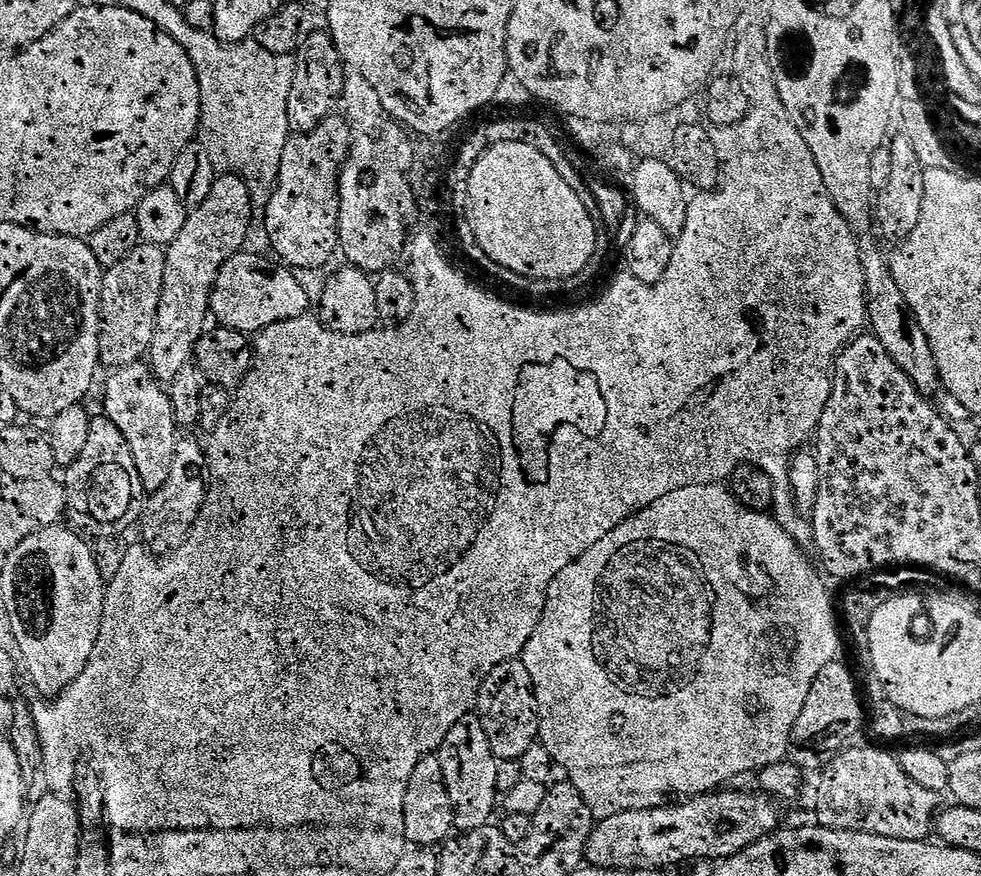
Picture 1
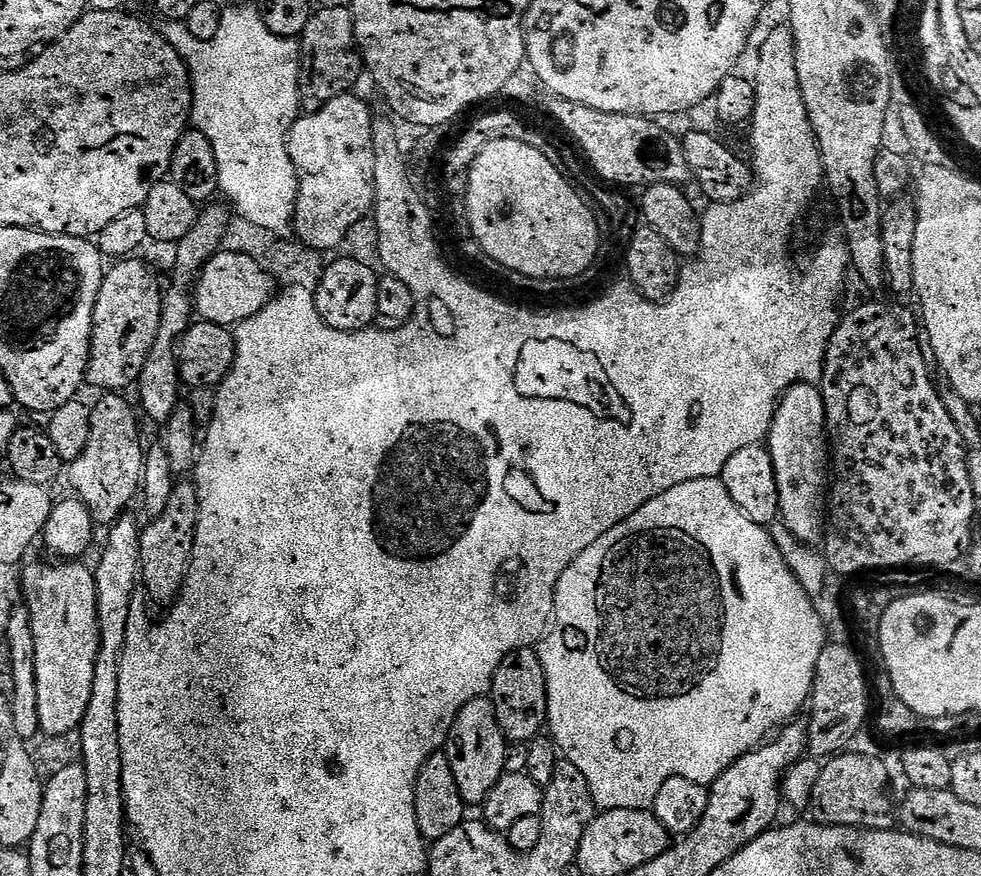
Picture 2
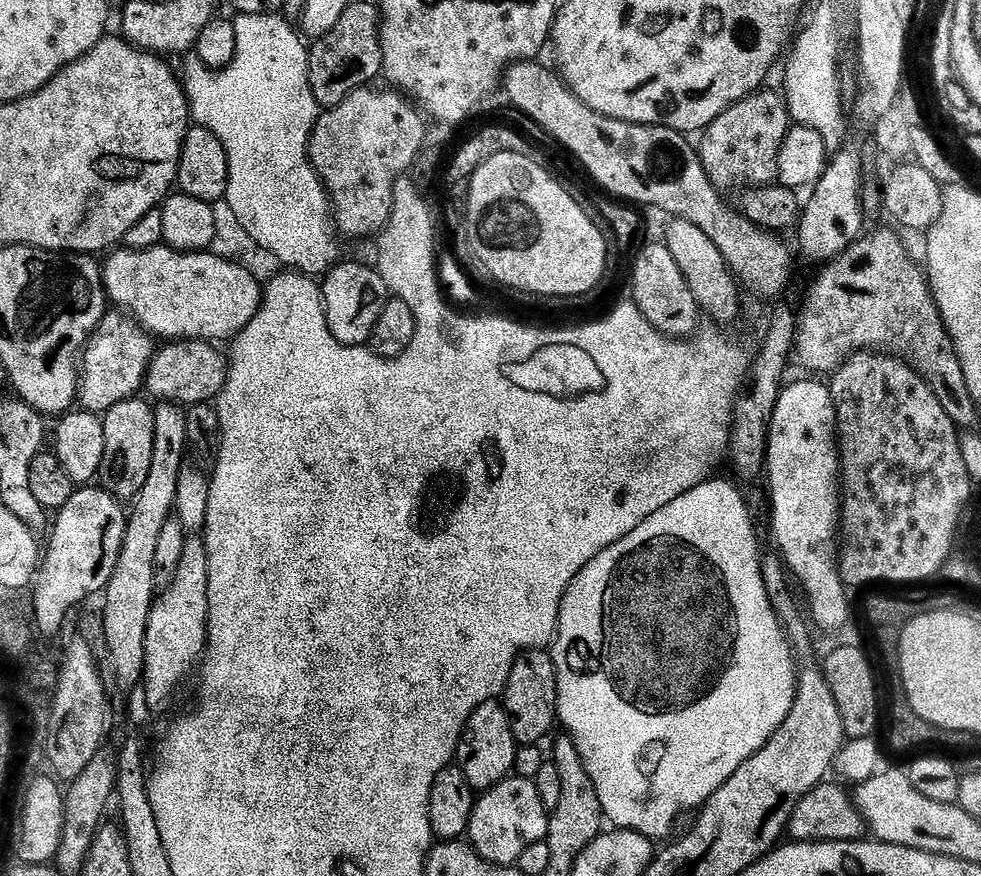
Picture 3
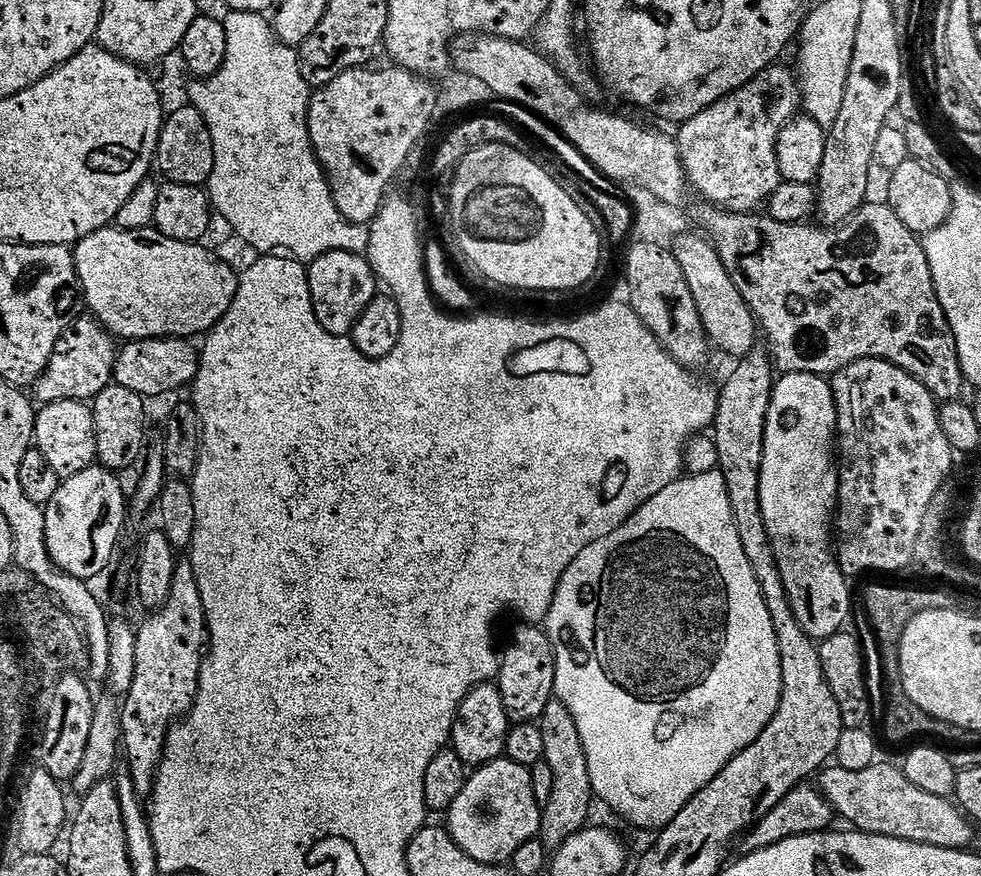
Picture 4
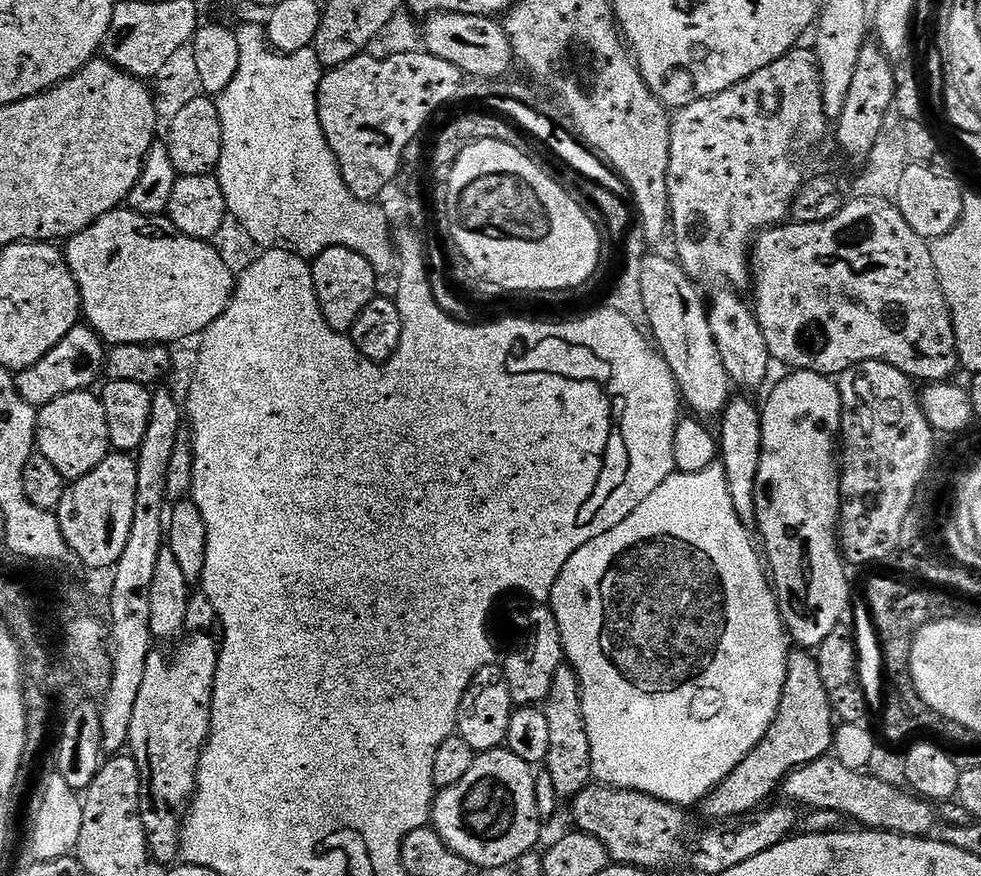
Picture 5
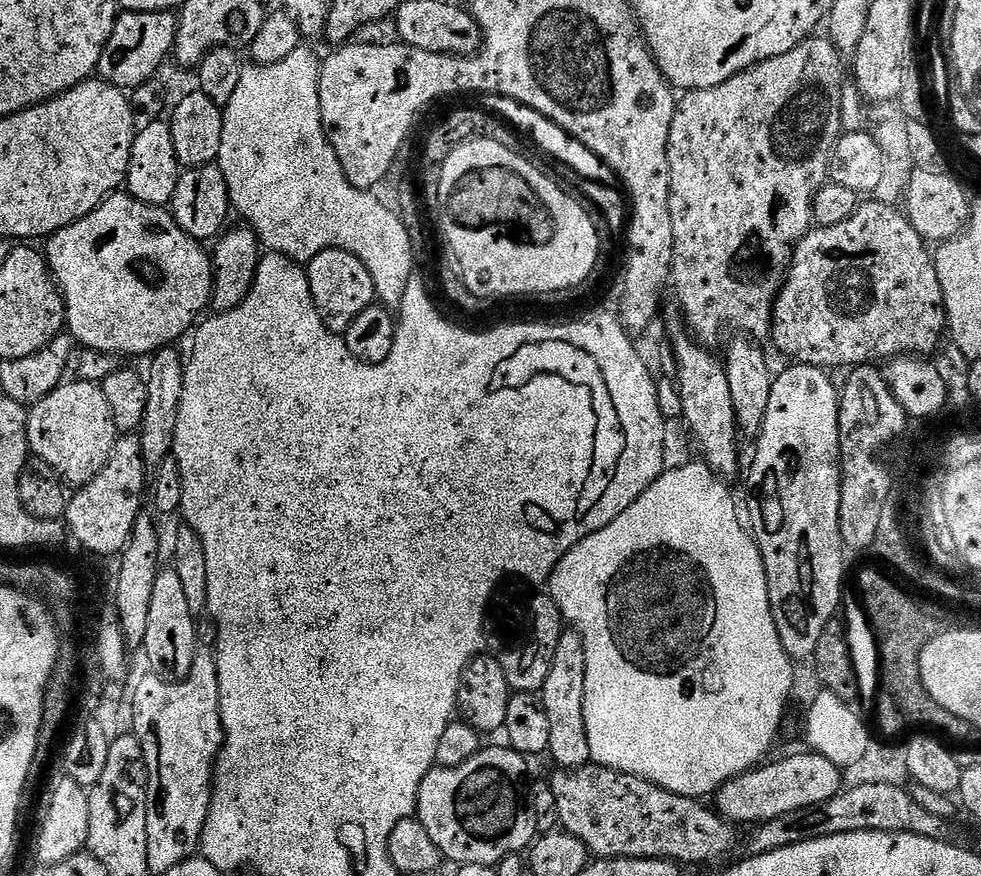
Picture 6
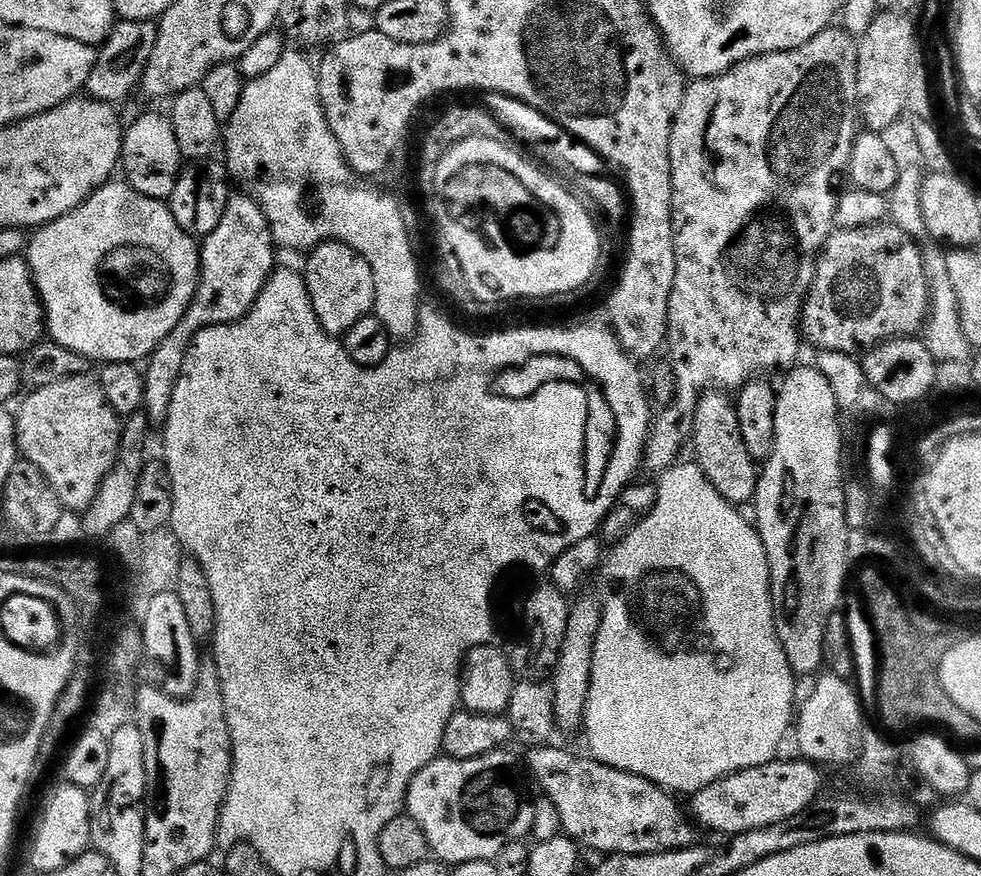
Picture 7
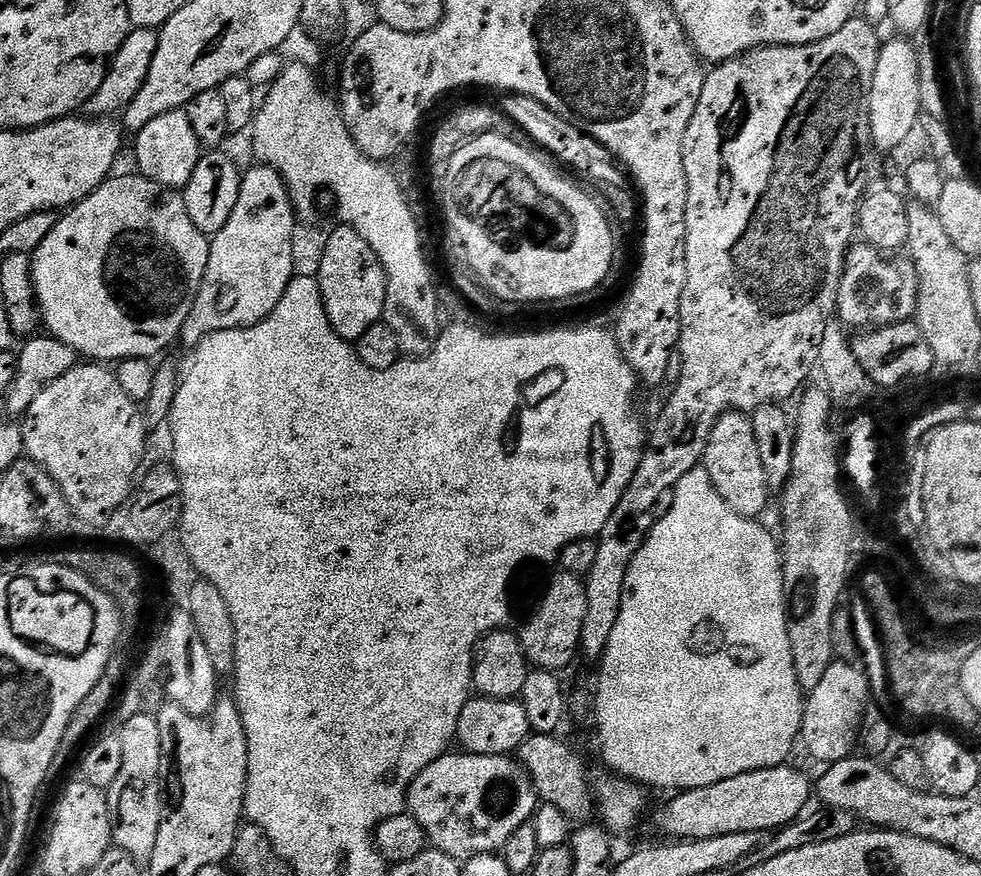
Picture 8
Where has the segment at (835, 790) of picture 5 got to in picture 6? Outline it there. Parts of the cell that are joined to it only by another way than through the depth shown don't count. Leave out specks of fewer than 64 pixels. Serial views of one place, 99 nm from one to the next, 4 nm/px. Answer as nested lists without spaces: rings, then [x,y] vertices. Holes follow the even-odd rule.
[[[808,750],[805,753],[805,756],[792,756],[781,764],[765,763],[743,772],[734,780],[727,780],[714,796],[717,804],[715,807],[720,815],[736,826],[759,826],[767,820],[782,818],[786,814],[814,808],[835,799],[842,792],[841,769],[814,751]]]

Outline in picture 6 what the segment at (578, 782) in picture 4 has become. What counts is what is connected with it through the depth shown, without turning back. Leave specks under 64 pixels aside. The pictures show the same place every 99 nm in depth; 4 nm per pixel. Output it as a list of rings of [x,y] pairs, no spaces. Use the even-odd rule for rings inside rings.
[[[575,630],[560,633],[558,650],[554,656],[554,666],[550,678],[546,678],[542,689],[542,703],[546,716],[550,718],[550,746],[547,755],[552,756],[555,767],[560,770],[589,767],[590,738],[586,738],[586,718],[584,699],[586,698],[586,654],[584,639]]]

